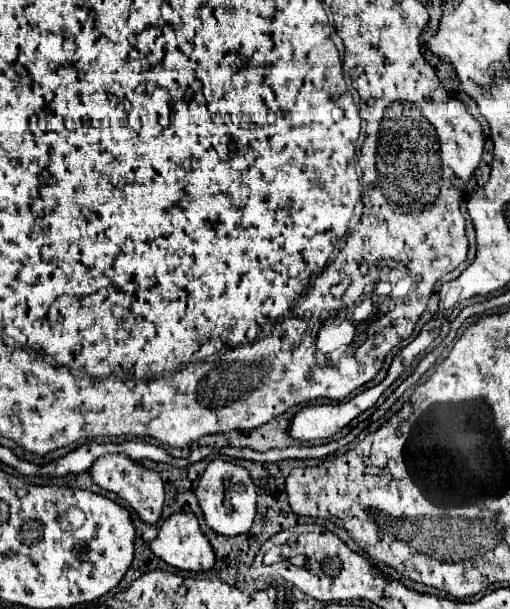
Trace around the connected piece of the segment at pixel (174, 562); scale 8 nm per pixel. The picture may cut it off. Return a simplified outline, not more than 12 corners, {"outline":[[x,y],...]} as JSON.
{"outline":[[173,513],[151,551],[171,567],[203,573],[215,551],[195,513]]}

